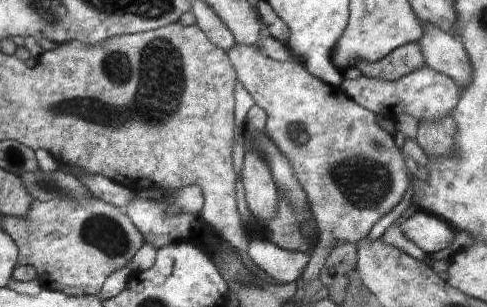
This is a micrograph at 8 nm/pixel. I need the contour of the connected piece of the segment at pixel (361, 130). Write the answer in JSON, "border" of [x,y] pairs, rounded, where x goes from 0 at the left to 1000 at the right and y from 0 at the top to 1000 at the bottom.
{"border":[[[489,140],[466,176],[489,231],[489,270],[509,293],[526,339],[544,355],[544,433],[604,541],[604,557],[637,655],[655,772],[637,824],[639,850],[622,889],[624,922],[632,925],[645,909],[655,909],[686,808],[702,795],[731,798],[747,785],[768,726],[821,661],[842,603],[834,518],[825,518],[828,498],[821,498],[805,446],[776,414],[768,365],[760,368],[760,358],[747,355],[737,332],[715,316],[698,280],[680,280],[651,254],[614,195],[573,202],[522,150]]]}

